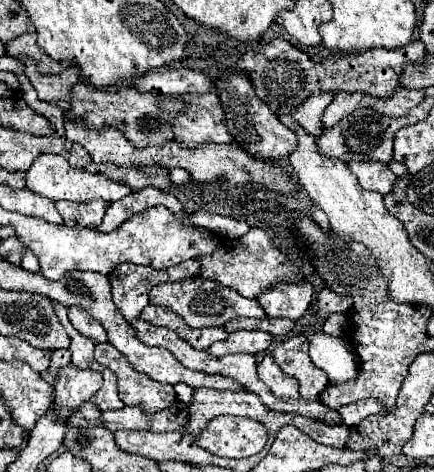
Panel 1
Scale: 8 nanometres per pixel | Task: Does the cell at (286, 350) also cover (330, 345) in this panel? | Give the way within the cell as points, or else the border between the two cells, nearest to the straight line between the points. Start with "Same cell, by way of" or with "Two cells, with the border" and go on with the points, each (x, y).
Two cells, with the border (308, 337), (311, 361), (327, 373), (329, 383)

